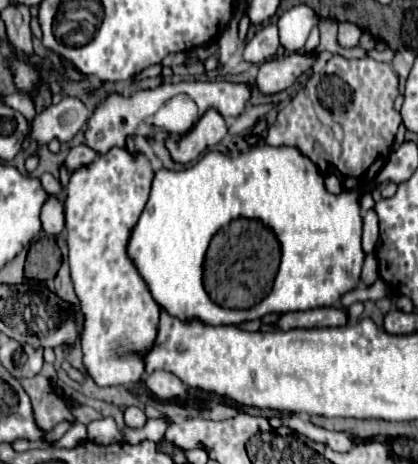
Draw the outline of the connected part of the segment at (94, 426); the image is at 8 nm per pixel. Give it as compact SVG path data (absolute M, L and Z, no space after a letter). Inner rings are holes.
M98 419L88 425L88 439L98 445L112 445L122 441L122 433L116 429L114 419Z

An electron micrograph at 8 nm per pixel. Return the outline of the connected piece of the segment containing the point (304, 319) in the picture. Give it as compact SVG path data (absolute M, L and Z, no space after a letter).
M324 307L324 309L308 309L296 313L284 313L276 321L278 329L294 329L294 327L338 327L346 325L348 317L342 307Z

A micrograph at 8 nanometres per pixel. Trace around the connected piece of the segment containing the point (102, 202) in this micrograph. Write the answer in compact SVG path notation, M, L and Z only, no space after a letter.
M110 149L100 155L92 165L82 167L70 175L70 183L66 187L66 235L70 249L70 271L74 291L80 301L82 311L82 331L80 331L80 347L82 347L82 365L88 377L94 379L96 385L132 385L144 377L144 353L152 349L158 333L160 321L160 305L152 299L144 279L136 271L134 263L126 253L126 245L130 239L130 231L136 225L150 193L154 171L150 161L138 153L132 157L126 149Z

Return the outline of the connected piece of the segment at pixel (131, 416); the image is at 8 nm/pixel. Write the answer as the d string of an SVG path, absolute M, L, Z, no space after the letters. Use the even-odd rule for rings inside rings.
M126 407L126 409L124 409L124 421L126 421L128 427L138 429L138 427L144 427L146 415L144 415L144 411L138 409L138 407Z

